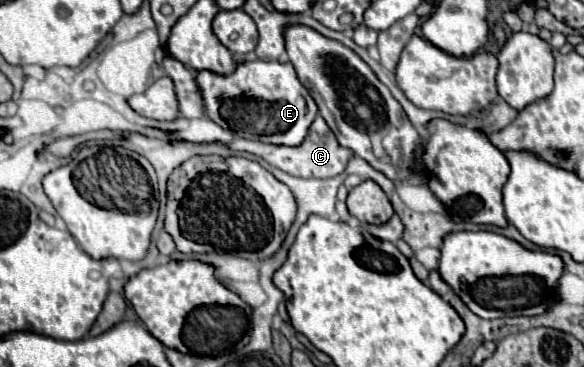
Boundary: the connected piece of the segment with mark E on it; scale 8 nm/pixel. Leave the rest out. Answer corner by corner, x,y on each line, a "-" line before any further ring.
263,59
237,61
235,71
231,75
197,71
195,79
203,95
205,113
211,121
215,121
219,127
231,127
231,131
235,133
245,133
245,137
259,137
265,143
299,145
317,115
317,105
311,99
309,91
299,83
291,63

